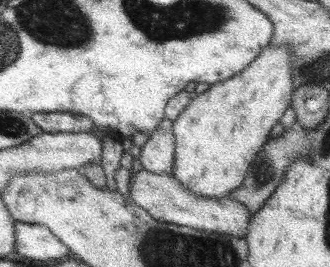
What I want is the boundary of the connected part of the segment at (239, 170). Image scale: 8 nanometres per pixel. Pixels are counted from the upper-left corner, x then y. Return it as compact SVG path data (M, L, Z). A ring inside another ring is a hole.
M267 45L239 73L209 85L172 120L173 167L170 175L193 195L228 196L239 187L250 162L270 138L269 131L290 106L293 88L291 55L285 45Z

